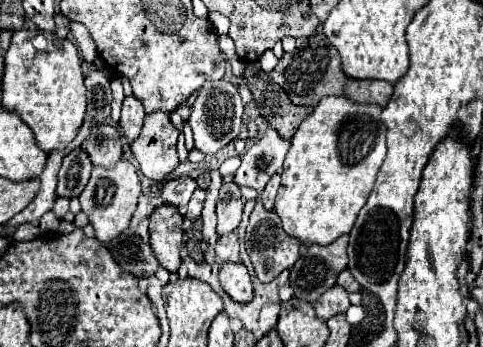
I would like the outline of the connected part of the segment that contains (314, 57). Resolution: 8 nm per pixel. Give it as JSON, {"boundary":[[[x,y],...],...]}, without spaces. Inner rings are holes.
{"boundary":[[[322,33],[298,39],[296,49],[280,59],[278,67],[270,73],[270,77],[288,93],[294,105],[304,107],[316,107],[326,95],[342,95],[346,99],[354,99],[354,103],[374,103],[384,109],[392,95],[392,85],[386,81],[356,81],[346,77],[340,69],[340,57],[336,47]]]}

